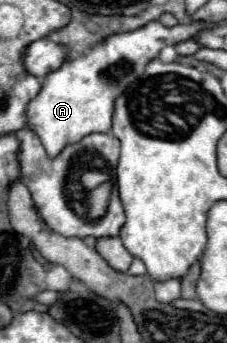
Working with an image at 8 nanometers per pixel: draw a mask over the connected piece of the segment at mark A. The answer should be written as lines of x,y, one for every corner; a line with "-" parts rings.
153,21
137,31
111,35
81,57
67,59
57,71
51,71
39,95
27,105
27,127
41,139
47,157
57,157
65,145
81,141
85,135
109,133
115,97
143,75
145,65
155,59
165,45
187,41
205,27
209,27
207,21
191,21
189,25
175,27
163,27
159,21

